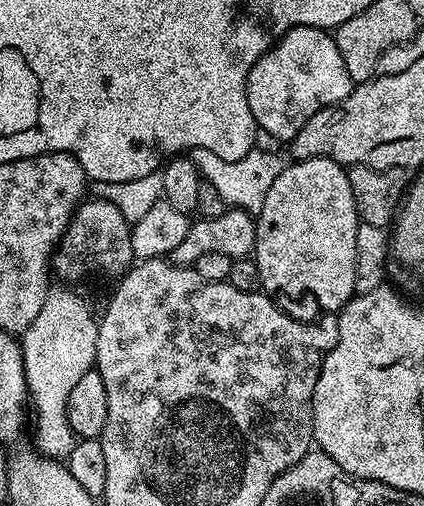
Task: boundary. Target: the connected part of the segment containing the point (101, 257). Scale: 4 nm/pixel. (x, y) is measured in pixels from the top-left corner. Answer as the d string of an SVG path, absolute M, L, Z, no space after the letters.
M88 197L77 207L72 219L68 223L64 236L60 239L59 245L56 247L56 253L52 256L51 270L60 279L65 279L65 284L76 285L72 283L80 283L83 279L88 279L94 273L104 273L119 277L127 271L135 260L133 253L131 224L120 213L120 209L112 202L99 197Z

